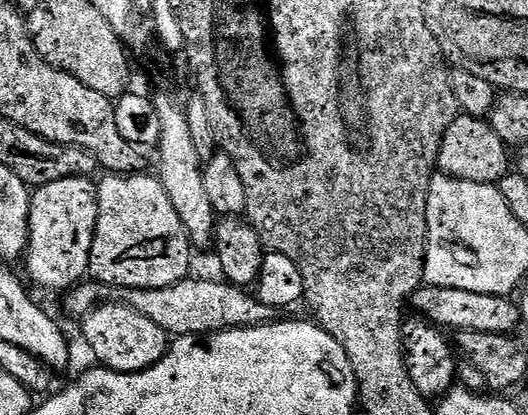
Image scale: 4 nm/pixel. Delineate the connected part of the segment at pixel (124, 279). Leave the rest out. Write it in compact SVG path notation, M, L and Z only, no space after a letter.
M148 172L109 173L103 177L97 183L98 214L89 255L89 275L101 285L108 288L116 286L119 290L139 286L162 289L189 277L190 260L194 254L190 236L169 201L161 180L151 173L148 175Z

